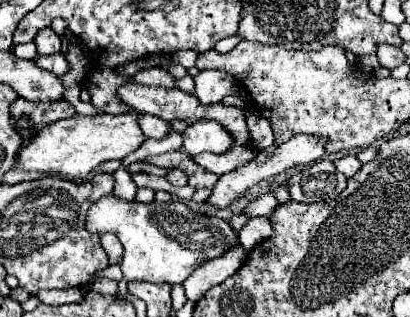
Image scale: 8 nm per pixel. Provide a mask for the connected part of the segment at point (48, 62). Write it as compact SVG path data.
M56 53L56 55L46 55L46 57L36 57L34 59L38 67L46 69L46 71L52 71L56 75L64 75L70 71L70 63L66 61L66 57L62 53Z

